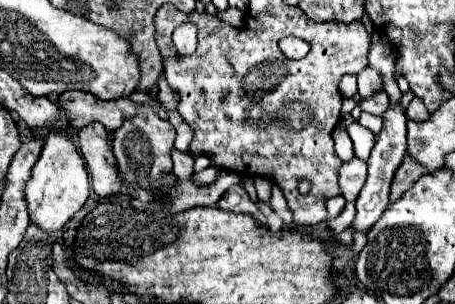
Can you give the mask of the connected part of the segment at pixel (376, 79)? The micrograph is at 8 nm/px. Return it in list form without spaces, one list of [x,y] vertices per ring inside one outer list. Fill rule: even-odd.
[[[363,70],[357,74],[359,78],[359,94],[361,98],[369,98],[375,92],[383,90],[383,76],[377,70]]]

